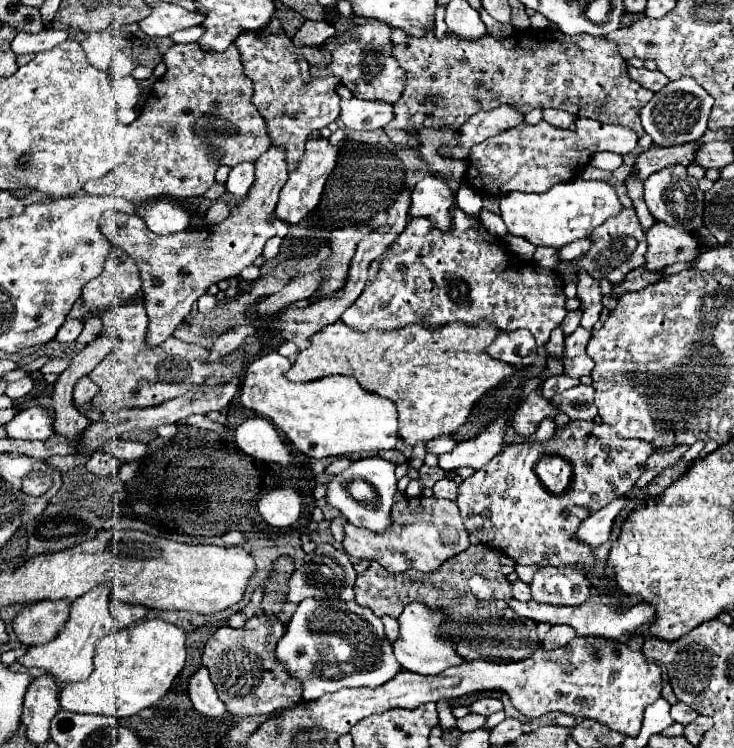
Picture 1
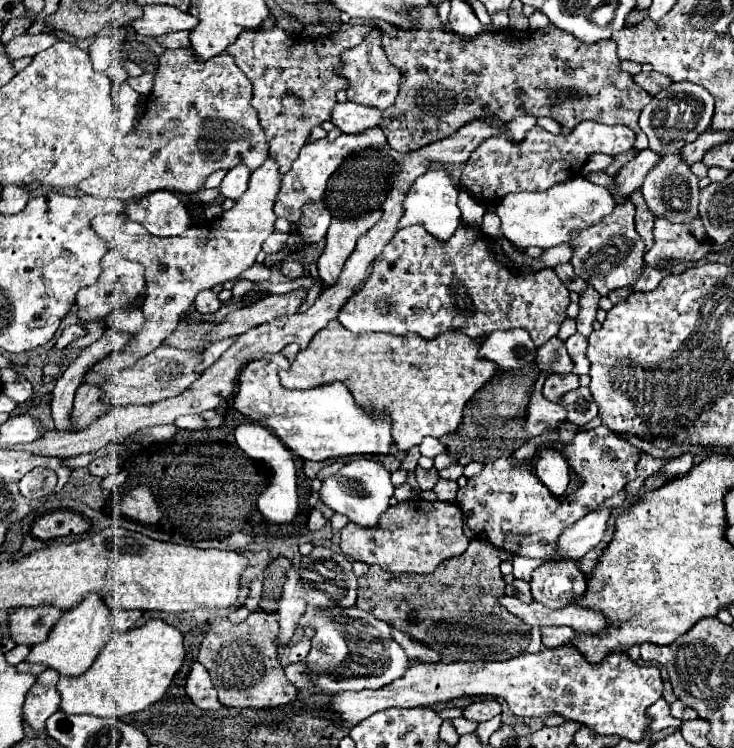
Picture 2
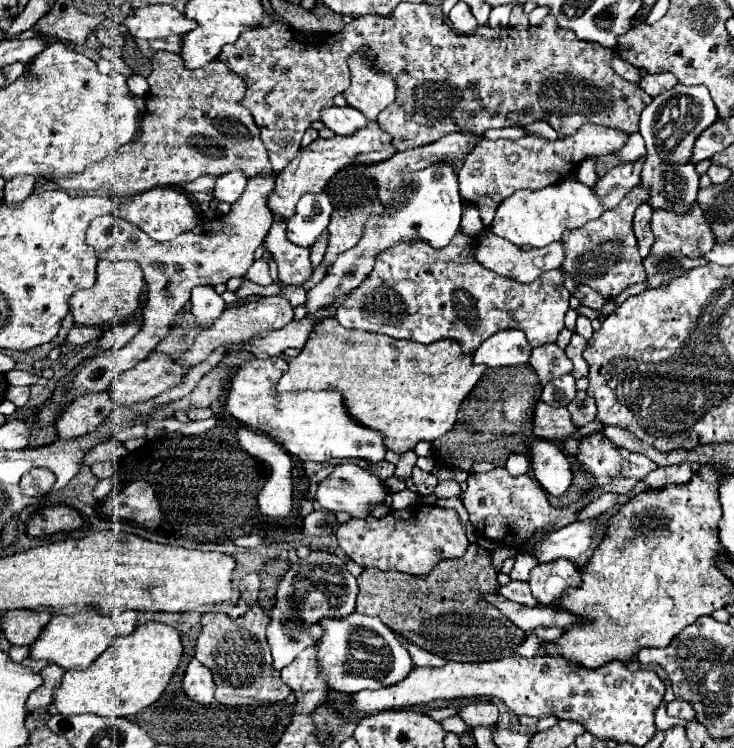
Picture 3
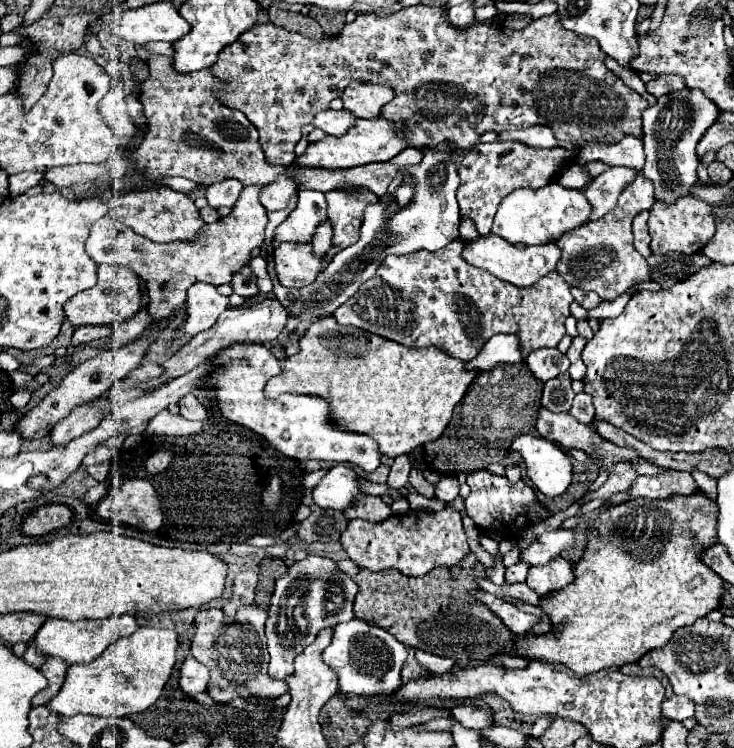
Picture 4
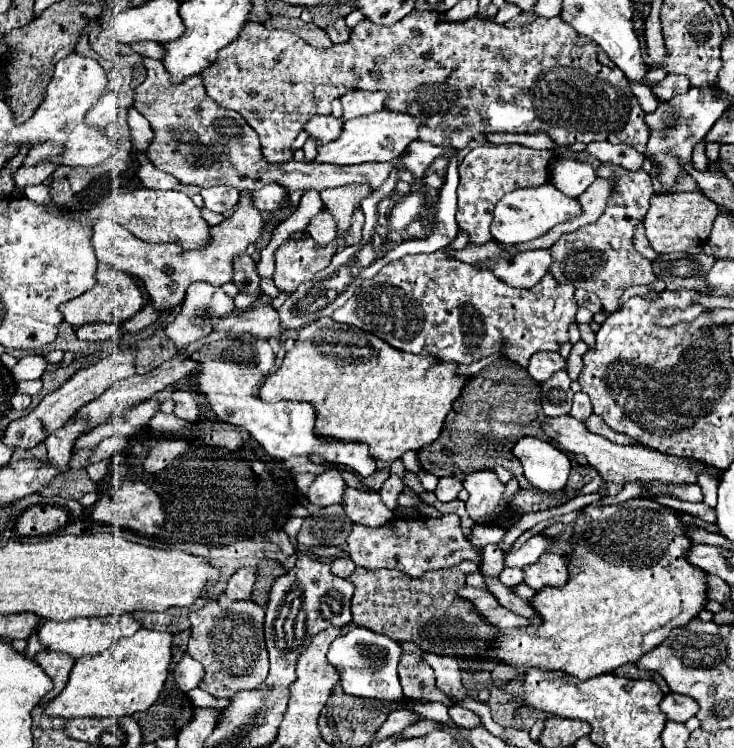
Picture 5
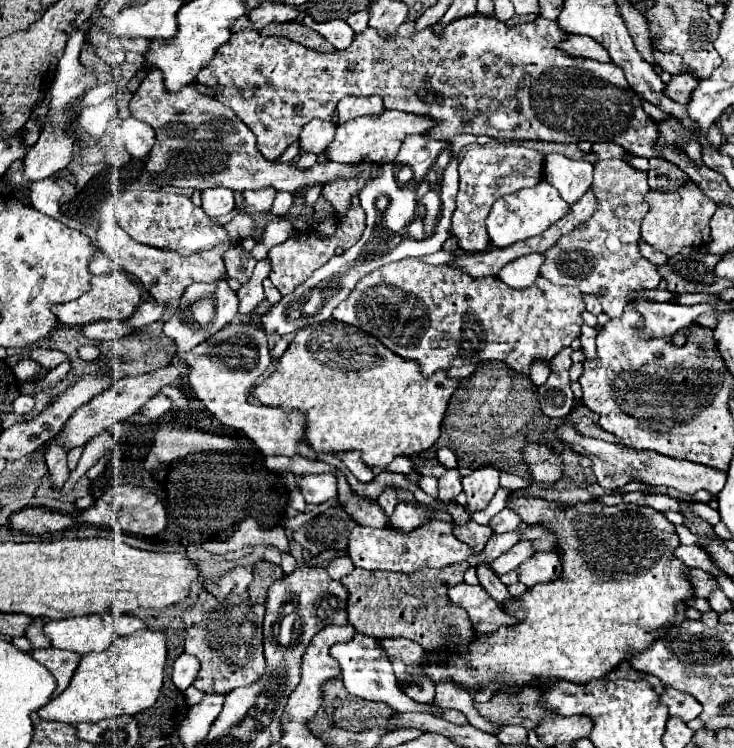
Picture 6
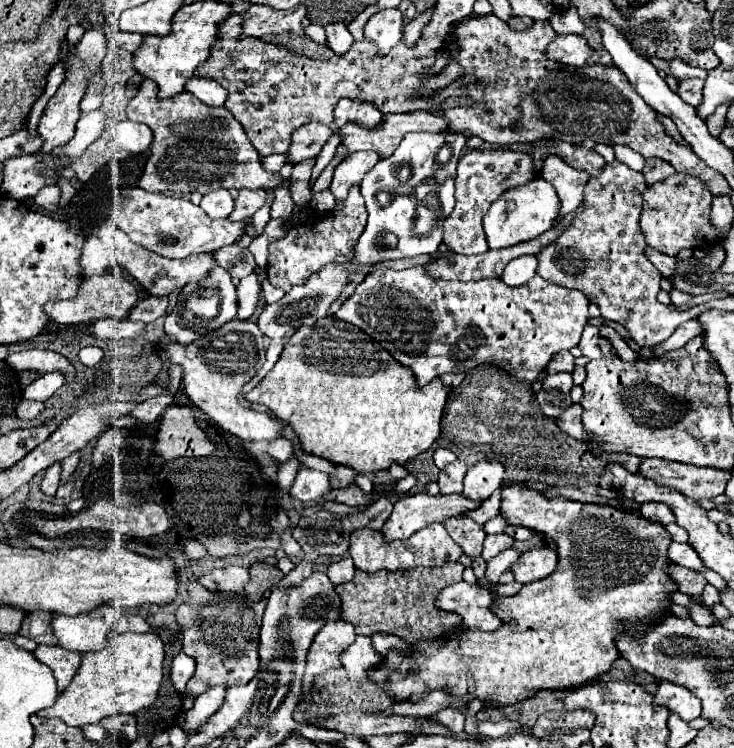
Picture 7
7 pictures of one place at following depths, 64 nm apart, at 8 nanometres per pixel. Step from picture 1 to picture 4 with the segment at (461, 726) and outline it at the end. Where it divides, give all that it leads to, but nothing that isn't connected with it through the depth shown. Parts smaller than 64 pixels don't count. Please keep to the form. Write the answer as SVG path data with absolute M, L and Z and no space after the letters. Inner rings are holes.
M436 718L436 720L428 720L426 724L420 724L420 730L450 730L450 726L454 724L452 718Z

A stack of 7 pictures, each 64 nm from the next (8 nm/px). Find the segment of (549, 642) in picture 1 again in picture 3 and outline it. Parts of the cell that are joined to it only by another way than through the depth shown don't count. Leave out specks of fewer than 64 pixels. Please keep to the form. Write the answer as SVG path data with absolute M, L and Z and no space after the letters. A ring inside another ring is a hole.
M539 626L533 631L533 633L536 634L540 640L550 642L550 640L556 640L560 634L564 634L564 629L558 627Z

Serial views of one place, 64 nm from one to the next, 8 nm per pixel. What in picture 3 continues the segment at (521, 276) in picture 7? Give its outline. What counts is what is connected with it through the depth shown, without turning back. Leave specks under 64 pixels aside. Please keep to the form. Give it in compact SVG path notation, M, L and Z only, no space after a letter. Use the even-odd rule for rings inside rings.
M486 230L480 238L478 238L478 244L476 244L476 250L474 250L474 258L488 270L492 272L498 272L500 276L506 276L510 280L516 280L516 282L522 282L522 284L528 284L532 280L536 280L542 272L548 272L548 270L554 270L554 268L560 268L562 260L564 260L564 252L562 252L562 244L548 244L544 248L528 248L528 250L522 250L518 246L514 246L512 242L492 234L490 230Z

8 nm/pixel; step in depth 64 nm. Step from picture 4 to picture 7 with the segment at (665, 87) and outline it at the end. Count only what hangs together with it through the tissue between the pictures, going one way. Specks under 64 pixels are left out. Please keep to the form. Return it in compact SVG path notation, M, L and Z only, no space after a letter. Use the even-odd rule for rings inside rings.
M692 78L692 80L682 80L682 84L678 86L676 94L690 106L698 108L702 102L702 88L704 88L704 80L700 78Z

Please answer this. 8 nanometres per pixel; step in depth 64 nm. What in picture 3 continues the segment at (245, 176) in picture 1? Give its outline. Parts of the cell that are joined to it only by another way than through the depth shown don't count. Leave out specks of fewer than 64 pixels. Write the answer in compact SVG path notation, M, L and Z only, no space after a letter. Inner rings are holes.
M230 172L228 176L220 176L216 180L212 196L214 196L216 202L228 202L228 204L232 204L232 202L238 200L238 196L244 190L244 186L246 186L244 176L238 176L238 172Z

